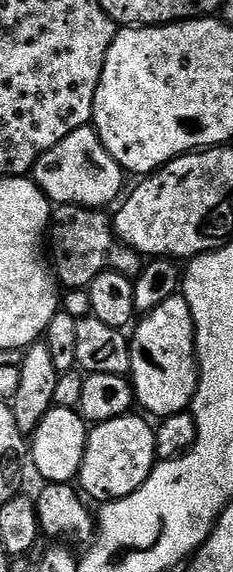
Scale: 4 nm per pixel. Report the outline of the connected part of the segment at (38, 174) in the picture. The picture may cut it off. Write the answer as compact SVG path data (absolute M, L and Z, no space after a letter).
M92 127L71 131L71 135L63 139L63 143L55 143L51 151L47 151L37 160L31 177L50 202L57 205L82 205L85 209L101 209L109 207L105 206L109 204L112 206L122 196L127 180L119 163L111 159L107 147L103 147L99 139L97 130Z

